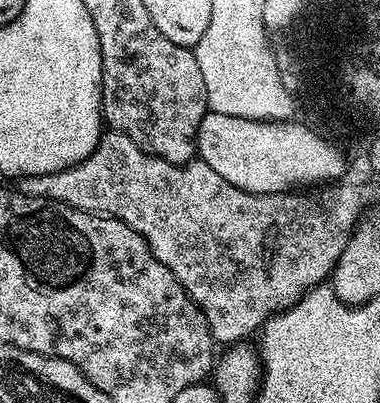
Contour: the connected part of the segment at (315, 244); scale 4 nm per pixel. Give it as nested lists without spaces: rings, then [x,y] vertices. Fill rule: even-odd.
[[[107,129],[103,133],[92,156],[88,156],[80,164],[44,176],[19,178],[16,182],[16,189],[19,194],[26,194],[30,198],[51,198],[89,214],[104,214],[108,218],[119,218],[128,228],[135,230],[146,241],[148,248],[156,256],[156,260],[160,260],[160,264],[164,264],[164,268],[168,268],[168,272],[172,272],[172,276],[176,276],[176,280],[180,280],[180,284],[186,289],[190,299],[197,304],[202,315],[208,320],[210,334],[218,344],[238,344],[249,339],[246,338],[249,334],[257,335],[261,331],[262,325],[273,314],[280,314],[290,306],[295,306],[313,286],[323,285],[333,275],[334,265],[340,260],[340,252],[344,252],[348,240],[354,235],[355,226],[363,217],[362,194],[354,186],[342,186],[339,190],[318,188],[313,192],[253,194],[244,188],[236,188],[236,184],[228,184],[228,180],[224,180],[224,176],[218,175],[213,168],[208,168],[208,164],[204,161],[191,160],[177,166],[163,158],[153,158],[151,154],[144,153],[139,146],[132,144],[132,140],[128,140],[128,136],[124,136],[119,130],[111,129]]]

